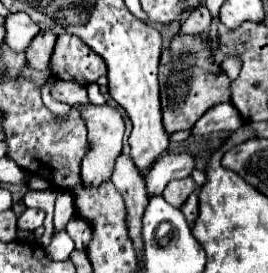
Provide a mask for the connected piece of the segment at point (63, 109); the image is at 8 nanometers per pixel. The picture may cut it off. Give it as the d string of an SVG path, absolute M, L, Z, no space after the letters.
M46 86L42 88L42 100L45 106L52 112L52 114L54 114L54 116L58 116L58 118L68 116L71 106L54 100L51 94L48 94L48 88L46 88Z

